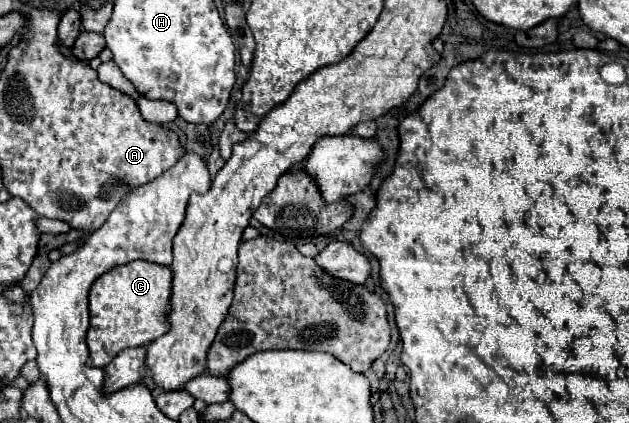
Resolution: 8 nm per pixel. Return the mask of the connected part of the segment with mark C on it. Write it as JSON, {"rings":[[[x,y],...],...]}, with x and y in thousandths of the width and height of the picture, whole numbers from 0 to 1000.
{"rings":[[[208,617],[202,626],[189,626],[167,650],[161,650],[151,674],[145,678],[141,693],[141,735],[145,735],[145,773],[138,783],[138,816],[141,825],[141,849],[145,863],[151,868],[167,868],[176,858],[186,835],[205,820],[227,820],[256,797],[259,787],[269,783],[272,764],[266,759],[266,740],[272,735],[272,636],[259,626],[246,626],[237,617]]]}

